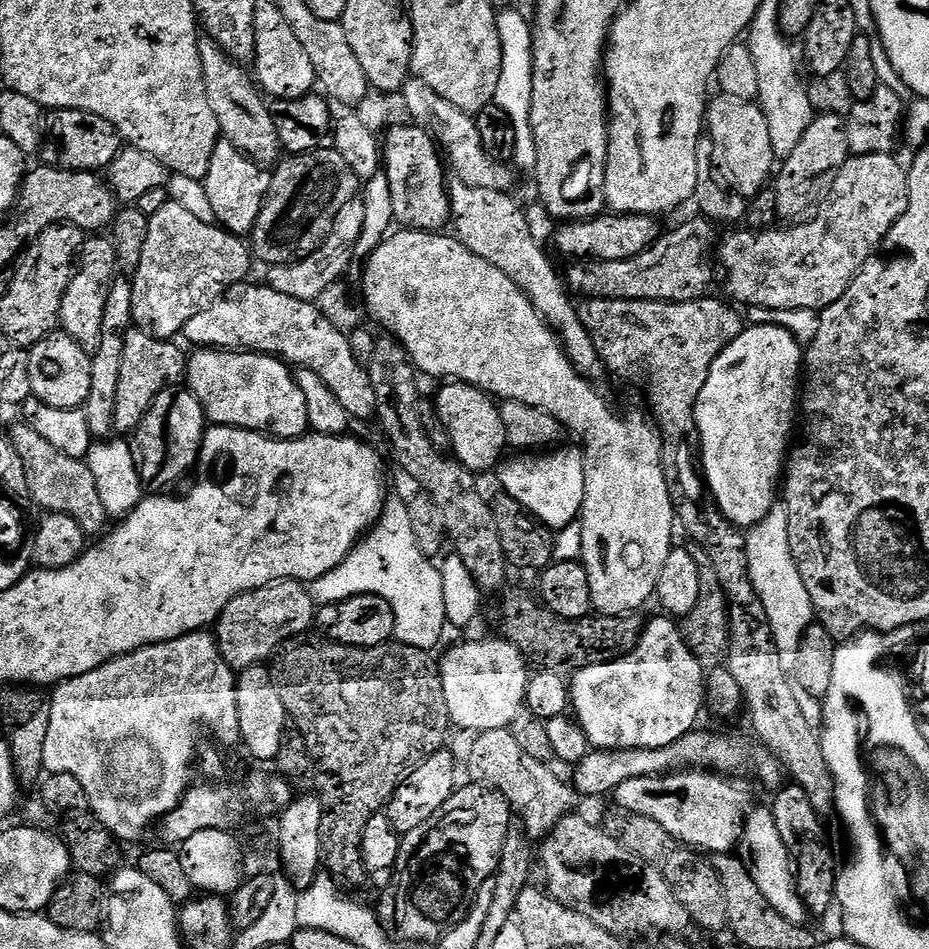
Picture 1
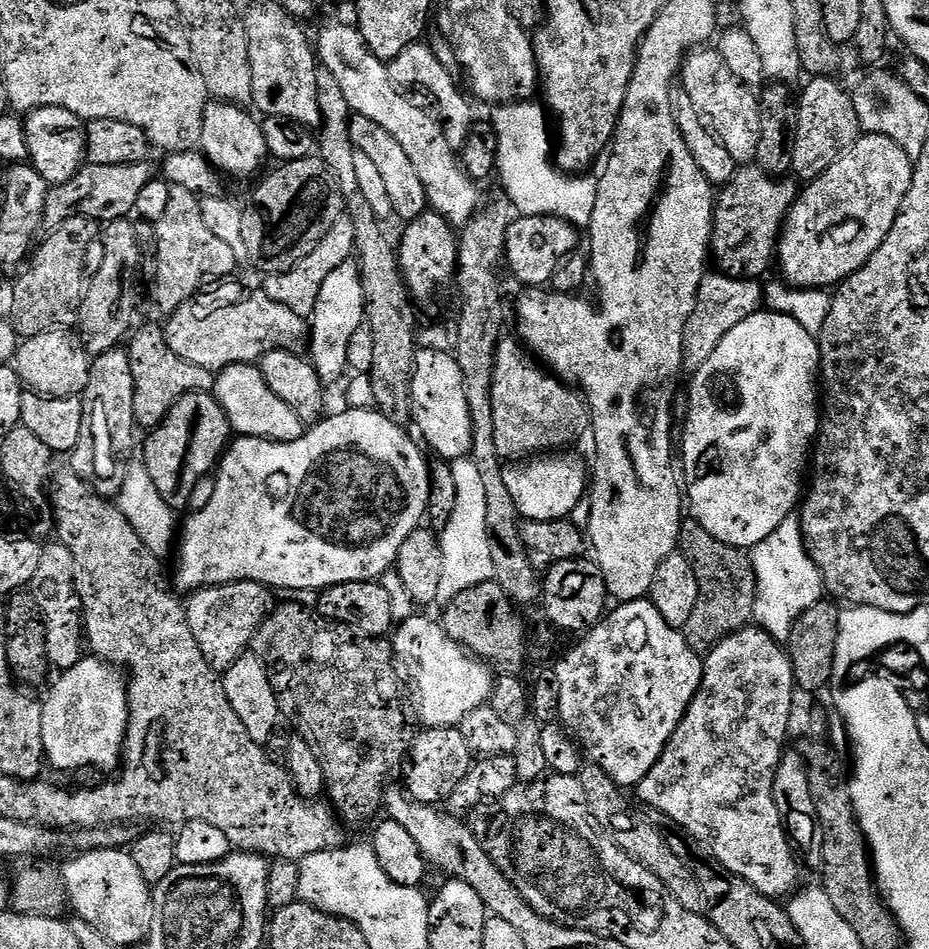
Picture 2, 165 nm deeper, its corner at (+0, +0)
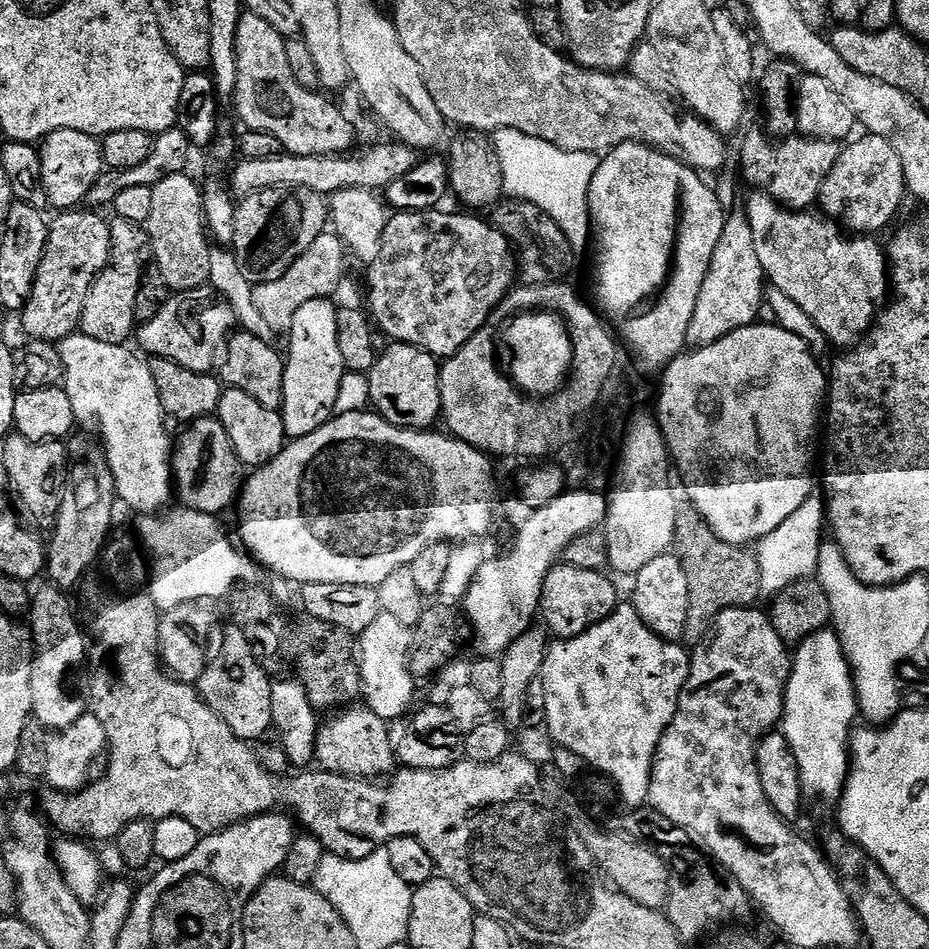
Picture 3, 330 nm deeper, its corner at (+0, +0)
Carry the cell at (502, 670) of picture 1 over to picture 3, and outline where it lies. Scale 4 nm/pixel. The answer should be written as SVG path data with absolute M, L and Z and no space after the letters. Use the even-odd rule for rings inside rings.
M381 612L371 626L358 636L358 667L362 696L366 707L384 721L393 722L413 707L412 695L416 692L417 681L408 669L409 629L402 626L391 614Z

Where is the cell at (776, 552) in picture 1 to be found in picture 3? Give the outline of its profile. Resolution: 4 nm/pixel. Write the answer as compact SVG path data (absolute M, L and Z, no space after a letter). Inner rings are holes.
M814 494L802 504L781 526L763 537L756 546L756 561L762 581L761 593L773 596L796 581L809 579L816 572L824 538L820 536L826 524L826 505Z

